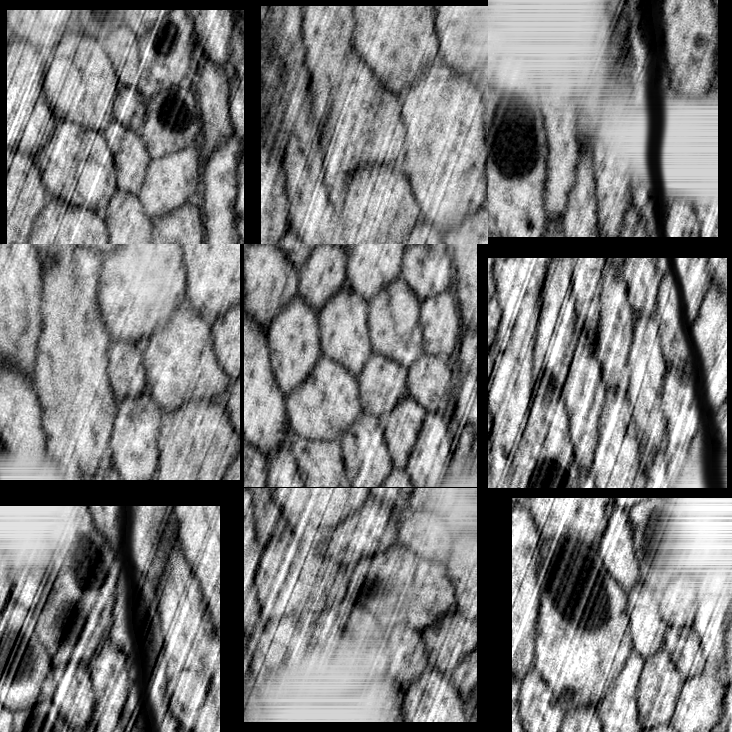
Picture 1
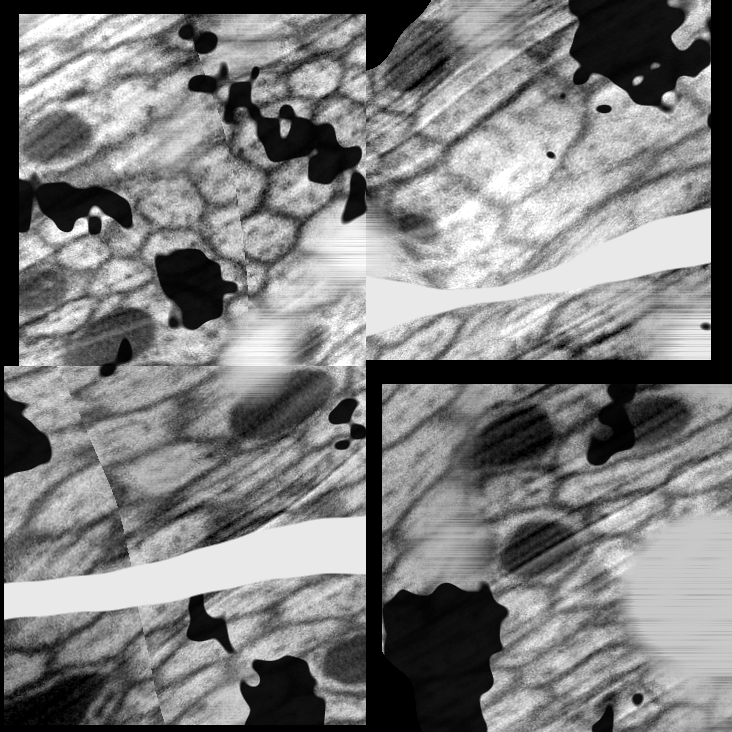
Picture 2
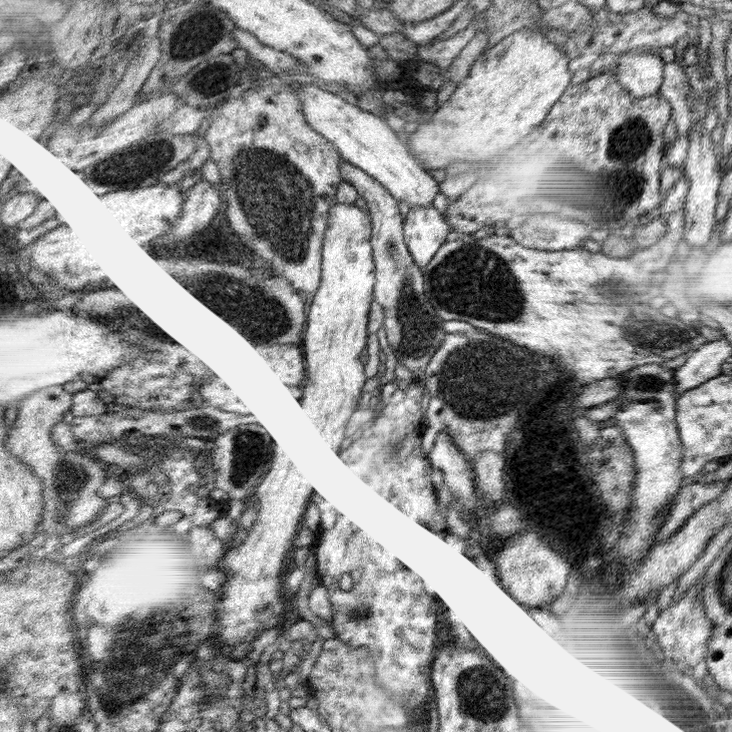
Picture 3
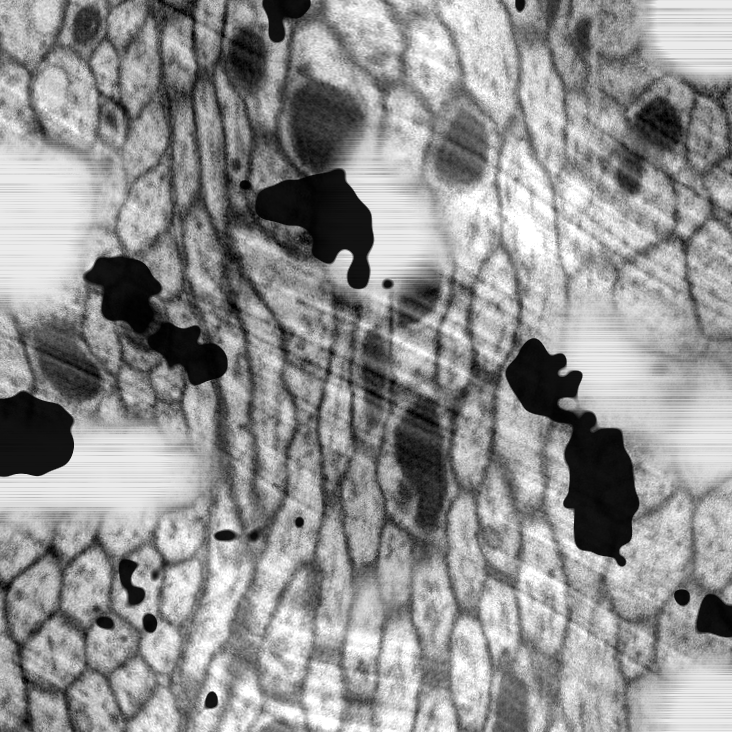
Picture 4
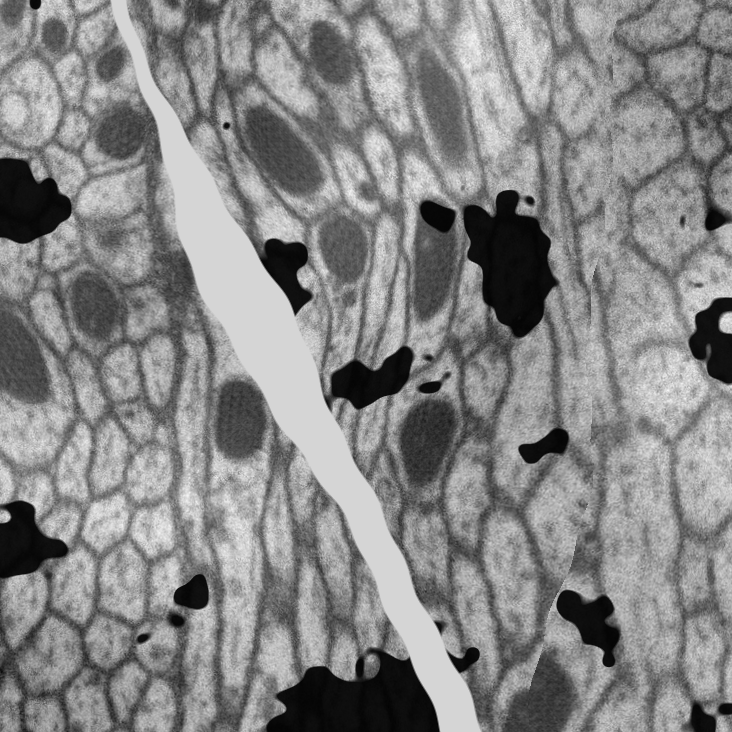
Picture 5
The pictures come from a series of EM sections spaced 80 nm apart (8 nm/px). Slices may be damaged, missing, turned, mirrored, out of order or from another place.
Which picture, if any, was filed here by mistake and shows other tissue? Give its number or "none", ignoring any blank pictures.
3

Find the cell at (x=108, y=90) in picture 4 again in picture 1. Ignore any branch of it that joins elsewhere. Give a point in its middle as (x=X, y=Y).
(x=121, y=46)

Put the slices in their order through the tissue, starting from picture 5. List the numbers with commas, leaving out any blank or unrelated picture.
5, 1, 2, 4

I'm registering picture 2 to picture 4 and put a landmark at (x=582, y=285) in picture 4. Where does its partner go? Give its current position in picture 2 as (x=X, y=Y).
(x=551, y=219)

